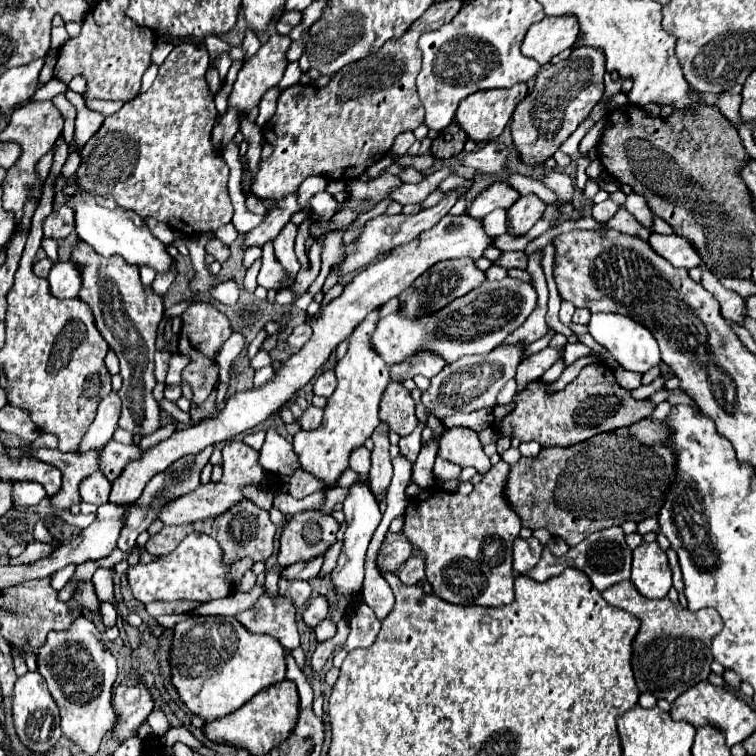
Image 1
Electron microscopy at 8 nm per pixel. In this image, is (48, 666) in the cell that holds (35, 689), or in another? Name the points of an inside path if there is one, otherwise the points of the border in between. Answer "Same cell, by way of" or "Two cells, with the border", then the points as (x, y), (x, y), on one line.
Two cells, with the border (38, 672), (43, 675), (47, 687), (59, 708), (62, 736)

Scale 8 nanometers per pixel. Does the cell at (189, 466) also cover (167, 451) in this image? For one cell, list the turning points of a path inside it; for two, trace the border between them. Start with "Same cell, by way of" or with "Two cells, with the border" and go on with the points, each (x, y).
Two cells, with the border (127, 507), (133, 505), (141, 497), (147, 483), (157, 473), (163, 472), (181, 457), (197, 454), (205, 449), (205, 447), (213, 446)

